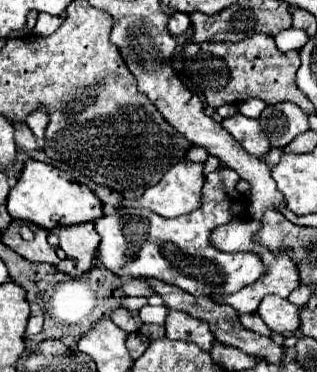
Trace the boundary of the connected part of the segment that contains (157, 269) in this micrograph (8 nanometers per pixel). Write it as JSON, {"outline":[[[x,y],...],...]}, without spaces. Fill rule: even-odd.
{"outline":[[[227,168],[211,172],[203,184],[201,206],[177,218],[163,218],[145,208],[125,208],[115,214],[103,214],[95,220],[95,230],[101,236],[97,258],[117,276],[157,278],[173,284],[195,296],[209,296],[213,292],[231,294],[255,282],[263,274],[261,260],[251,252],[227,254],[209,246],[209,232],[221,224],[231,222],[241,212],[241,194],[235,190],[239,174]]]}

